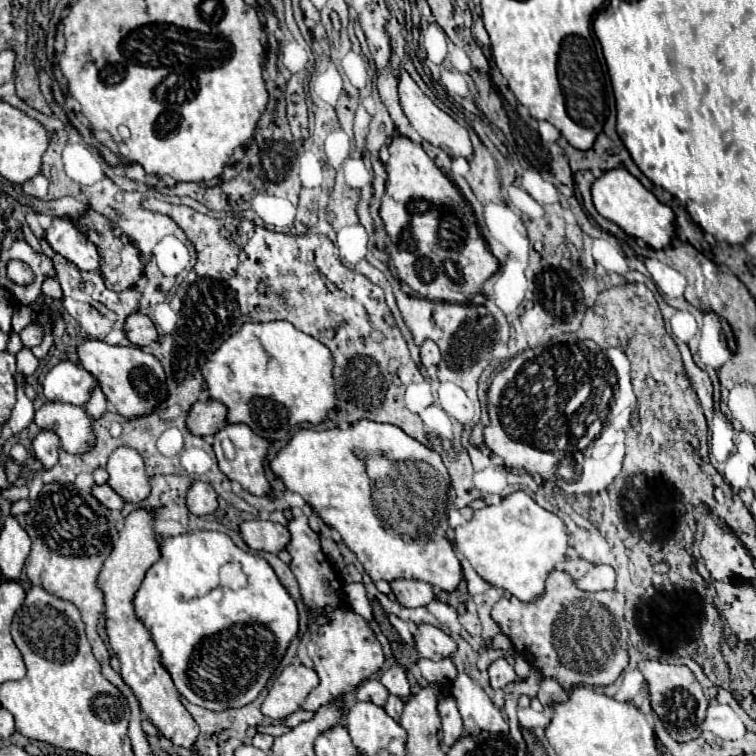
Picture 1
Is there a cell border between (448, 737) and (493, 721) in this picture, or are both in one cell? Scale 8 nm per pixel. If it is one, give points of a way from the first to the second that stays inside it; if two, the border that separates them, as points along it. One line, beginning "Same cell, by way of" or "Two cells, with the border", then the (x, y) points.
Two cells, with the border (448, 693), (452, 694), (454, 696), (454, 699), (456, 700), (457, 708), (460, 712), (464, 724), (465, 734)

